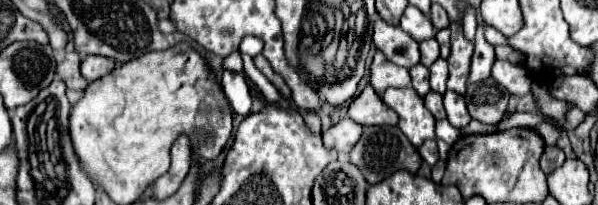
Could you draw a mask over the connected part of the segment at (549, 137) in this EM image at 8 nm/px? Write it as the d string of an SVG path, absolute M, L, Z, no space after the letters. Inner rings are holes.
M548 123L538 125L538 127L536 127L536 131L542 135L542 139L544 139L544 143L546 143L546 145L556 145L556 141L558 141L558 137L560 137L558 129L554 129L554 127L552 127L552 125L548 125Z

